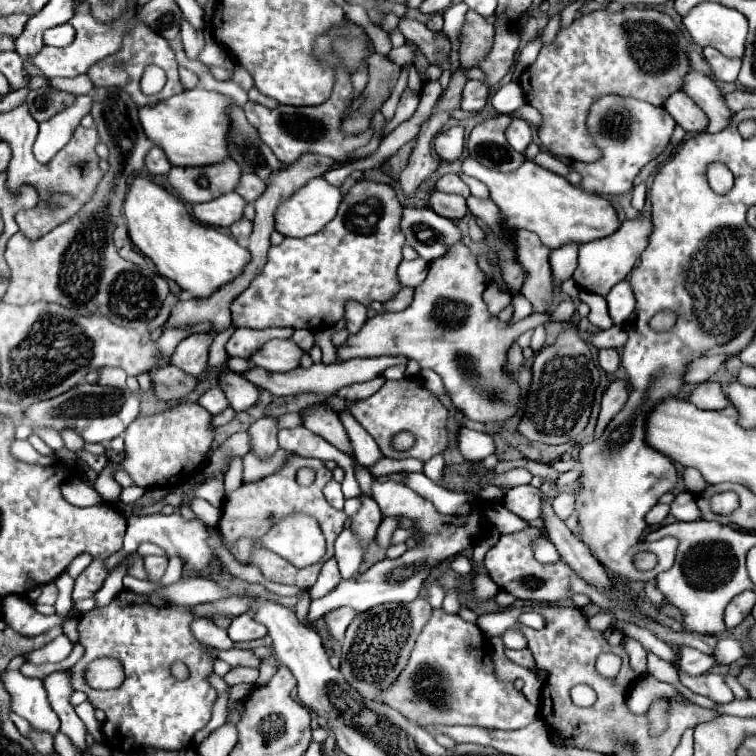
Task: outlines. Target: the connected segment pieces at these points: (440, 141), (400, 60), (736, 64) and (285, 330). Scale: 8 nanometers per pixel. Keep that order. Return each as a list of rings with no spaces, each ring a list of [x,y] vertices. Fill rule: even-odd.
[[[455,125],[447,131],[443,131],[441,135],[437,135],[435,139],[435,151],[439,155],[441,161],[457,161],[463,155],[463,147],[465,147],[465,129],[463,125]]]
[[[405,41],[405,45],[401,45],[401,47],[397,47],[397,49],[391,49],[389,59],[391,59],[393,63],[397,63],[397,65],[415,63],[415,51],[417,51],[417,45]]]
[[[705,47],[703,55],[705,55],[707,63],[711,65],[715,79],[725,81],[725,83],[735,83],[737,81],[737,73],[739,73],[739,67],[741,67],[739,59],[725,57],[717,49],[713,49],[713,47]]]
[[[237,327],[233,337],[227,341],[227,353],[229,357],[243,357],[249,359],[249,355],[259,349],[263,343],[275,337],[289,339],[293,335],[293,327],[277,327],[277,329],[247,329]]]

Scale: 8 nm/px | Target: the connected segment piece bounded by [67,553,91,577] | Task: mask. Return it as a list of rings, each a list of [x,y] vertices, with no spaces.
[[[81,553],[81,555],[77,555],[77,559],[73,559],[73,563],[67,567],[67,573],[69,573],[71,577],[77,577],[89,563],[91,563],[91,557],[85,555],[85,553]]]

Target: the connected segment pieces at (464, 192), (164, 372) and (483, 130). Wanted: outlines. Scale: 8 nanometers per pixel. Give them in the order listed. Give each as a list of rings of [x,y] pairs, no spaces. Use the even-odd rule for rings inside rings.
[[[443,175],[437,185],[435,185],[439,191],[447,191],[447,193],[457,193],[461,197],[469,197],[469,187],[461,181],[459,175]]]
[[[173,365],[151,371],[151,379],[157,399],[167,401],[169,405],[183,401],[183,397],[197,385],[197,377],[187,377],[185,383],[185,373]]]
[[[525,105],[513,115],[499,115],[499,117],[485,119],[471,131],[467,139],[469,157],[477,159],[481,165],[489,169],[497,169],[503,173],[521,167],[525,155],[509,147],[509,143],[505,141],[505,129],[513,117],[539,117],[539,113],[531,105]]]

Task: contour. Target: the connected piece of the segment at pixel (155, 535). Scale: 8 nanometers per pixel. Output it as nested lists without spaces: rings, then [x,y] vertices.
[[[153,513],[153,515],[131,515],[127,519],[127,535],[125,535],[125,545],[121,549],[121,553],[115,553],[113,557],[109,557],[105,563],[109,569],[113,569],[125,555],[129,553],[135,553],[137,547],[145,541],[149,543],[155,543],[159,547],[163,547],[167,551],[167,555],[181,555],[185,559],[185,573],[193,573],[193,571],[199,571],[199,573],[205,573],[207,569],[207,563],[211,557],[215,557],[215,553],[209,549],[207,545],[207,529],[205,525],[199,521],[199,519],[186,520],[179,513],[173,513],[171,515],[165,515],[165,513]]]

